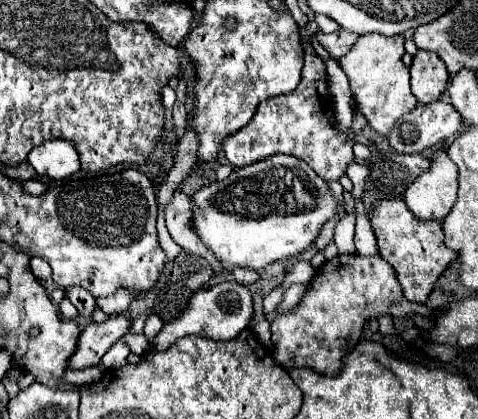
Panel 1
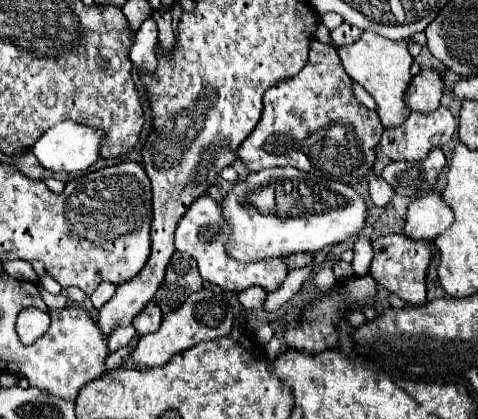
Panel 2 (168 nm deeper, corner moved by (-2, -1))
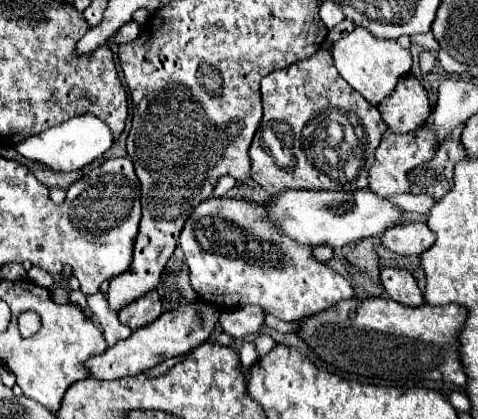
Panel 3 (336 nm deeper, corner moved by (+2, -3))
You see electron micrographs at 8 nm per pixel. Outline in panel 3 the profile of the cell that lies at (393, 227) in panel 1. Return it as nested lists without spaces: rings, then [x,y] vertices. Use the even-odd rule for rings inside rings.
[[[381,267],[381,283],[387,295],[401,305],[419,307],[423,303],[423,291],[419,289],[415,277],[407,269]]]

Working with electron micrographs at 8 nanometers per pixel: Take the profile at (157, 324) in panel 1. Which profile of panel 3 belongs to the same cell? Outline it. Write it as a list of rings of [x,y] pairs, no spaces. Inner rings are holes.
[[[151,291],[147,295],[143,295],[141,299],[137,299],[135,303],[121,309],[119,321],[123,325],[127,325],[129,329],[137,331],[137,329],[153,323],[159,315],[161,315],[161,301],[159,301],[157,291]]]

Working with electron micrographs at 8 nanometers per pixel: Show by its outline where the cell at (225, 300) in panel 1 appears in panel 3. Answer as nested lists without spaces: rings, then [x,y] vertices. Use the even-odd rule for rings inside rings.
[[[191,301],[185,307],[179,307],[175,311],[163,313],[157,321],[151,325],[145,325],[143,329],[137,329],[131,333],[129,339],[119,341],[115,347],[109,347],[103,355],[97,355],[87,361],[87,369],[91,371],[91,377],[97,379],[121,379],[121,377],[131,377],[137,373],[143,373],[145,369],[151,369],[167,359],[185,355],[187,351],[203,345],[211,335],[215,325],[219,323],[221,309],[217,305],[211,305],[207,301]]]

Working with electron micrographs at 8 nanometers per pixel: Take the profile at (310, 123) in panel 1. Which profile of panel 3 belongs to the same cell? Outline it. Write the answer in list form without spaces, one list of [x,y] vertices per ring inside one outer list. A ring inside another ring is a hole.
[[[321,47],[315,55],[311,55],[309,59],[303,59],[287,69],[269,73],[263,81],[261,81],[261,99],[263,99],[263,119],[261,125],[253,137],[253,143],[249,147],[249,157],[251,157],[251,179],[257,181],[269,195],[277,195],[277,191],[285,191],[287,187],[295,187],[295,189],[331,189],[331,191],[355,191],[355,189],[365,189],[367,181],[369,181],[369,169],[375,163],[375,149],[379,145],[379,139],[383,135],[383,131],[387,129],[387,125],[383,123],[377,107],[369,105],[343,77],[337,75],[337,69],[333,65],[333,57],[331,51],[327,47]]]

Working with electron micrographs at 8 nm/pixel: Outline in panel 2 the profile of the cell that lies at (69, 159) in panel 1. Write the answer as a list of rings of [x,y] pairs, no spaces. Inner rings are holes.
[[[63,121],[59,125],[53,125],[47,133],[43,133],[43,137],[35,141],[31,151],[35,153],[37,161],[49,171],[79,173],[79,171],[87,171],[99,159],[99,147],[105,141],[105,135],[107,133],[103,133],[103,129],[79,125],[75,121]]]

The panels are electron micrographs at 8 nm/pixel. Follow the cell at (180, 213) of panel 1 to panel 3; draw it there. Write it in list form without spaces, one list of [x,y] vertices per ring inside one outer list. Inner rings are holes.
[[[233,197],[205,199],[187,219],[179,237],[179,247],[183,249],[185,261],[189,265],[193,289],[203,301],[215,303],[221,309],[233,309],[251,303],[263,307],[267,313],[283,321],[297,321],[307,315],[321,313],[343,299],[355,297],[355,291],[345,277],[315,261],[309,247],[299,247],[285,235],[279,235],[277,227],[265,217],[261,205],[253,201]]]

